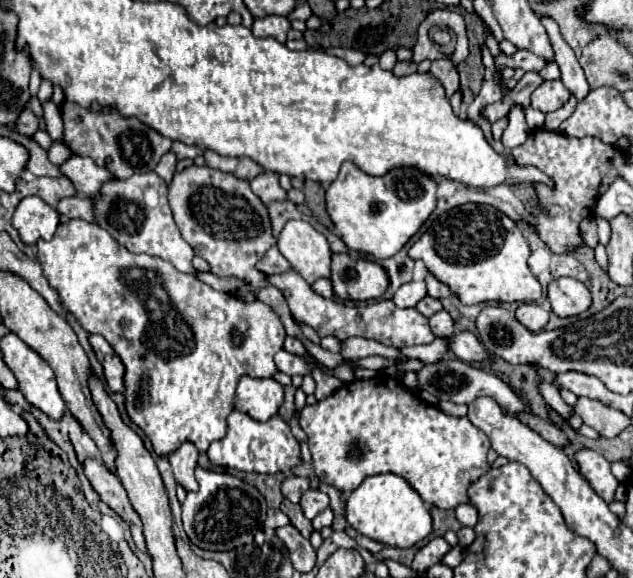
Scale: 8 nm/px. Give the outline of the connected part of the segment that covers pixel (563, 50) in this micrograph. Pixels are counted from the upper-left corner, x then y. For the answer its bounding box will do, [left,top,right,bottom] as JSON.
[542,18,590,102]

